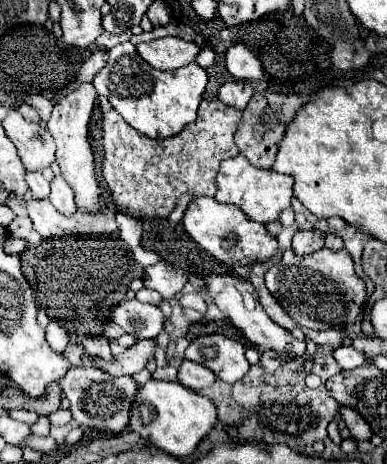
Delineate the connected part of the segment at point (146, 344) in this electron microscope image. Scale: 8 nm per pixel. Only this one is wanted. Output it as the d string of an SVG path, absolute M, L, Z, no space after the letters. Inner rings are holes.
M138 340L124 354L116 356L116 362L106 362L102 358L96 358L94 366L108 370L110 374L136 374L142 368L146 368L150 360L154 360L154 350L156 350L156 340Z

